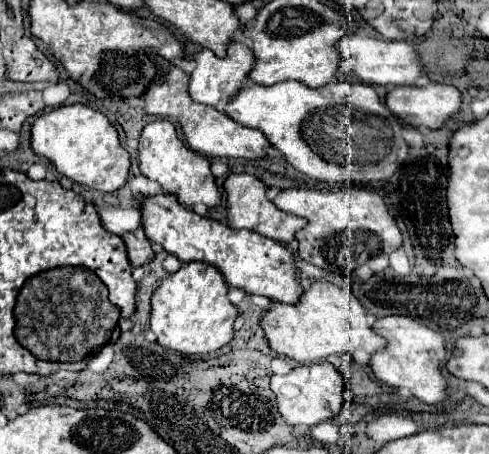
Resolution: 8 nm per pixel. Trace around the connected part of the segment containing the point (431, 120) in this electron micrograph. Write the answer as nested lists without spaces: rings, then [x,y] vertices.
[[[427,84],[423,88],[391,88],[387,92],[387,108],[405,124],[421,128],[421,130],[439,130],[447,124],[451,116],[455,116],[461,108],[461,92],[449,84]]]

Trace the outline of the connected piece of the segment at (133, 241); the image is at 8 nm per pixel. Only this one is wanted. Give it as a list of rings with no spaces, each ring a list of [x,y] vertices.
[[[137,228],[133,232],[127,232],[121,236],[127,246],[127,256],[133,266],[145,266],[153,260],[155,252],[151,248],[151,240],[145,236],[143,228]]]

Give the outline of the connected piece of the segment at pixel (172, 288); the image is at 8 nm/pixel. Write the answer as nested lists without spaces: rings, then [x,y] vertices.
[[[187,262],[175,274],[167,276],[151,298],[151,330],[165,348],[183,354],[207,354],[227,346],[233,340],[235,306],[227,298],[229,284],[223,274],[205,262]]]

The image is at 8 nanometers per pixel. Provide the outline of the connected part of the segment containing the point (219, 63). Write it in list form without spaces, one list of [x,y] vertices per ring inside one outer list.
[[[233,42],[229,46],[229,52],[225,58],[217,58],[211,50],[201,50],[195,54],[195,70],[191,72],[191,82],[189,82],[189,94],[195,102],[207,104],[211,108],[223,110],[223,106],[227,102],[231,102],[231,98],[235,98],[235,94],[247,84],[247,76],[255,66],[255,56],[251,54],[251,50],[243,44],[243,42]]]

